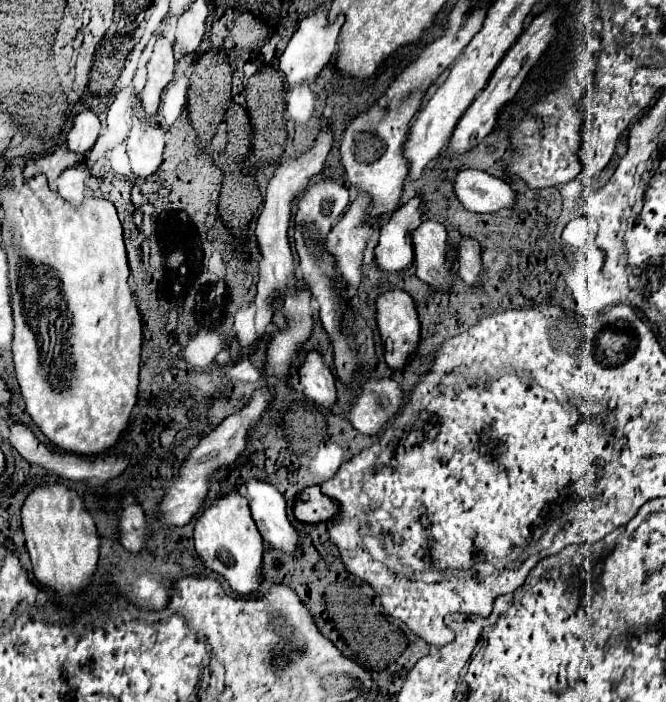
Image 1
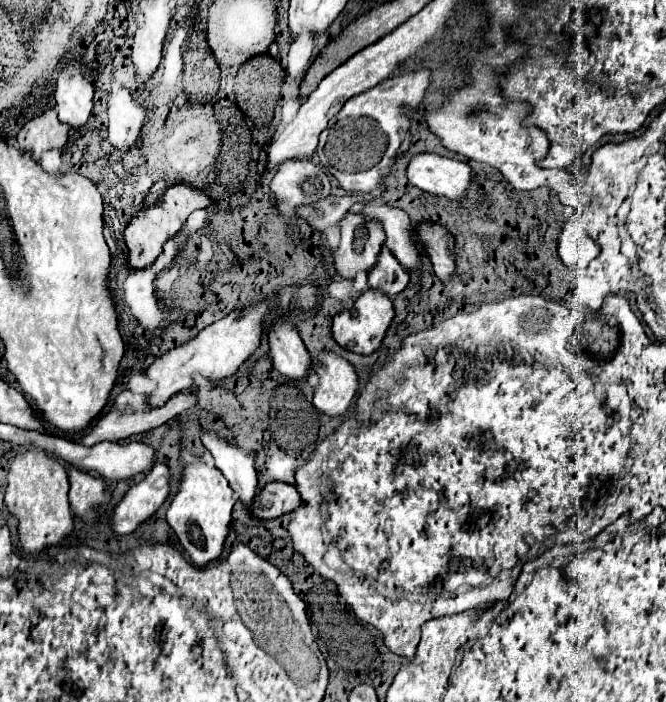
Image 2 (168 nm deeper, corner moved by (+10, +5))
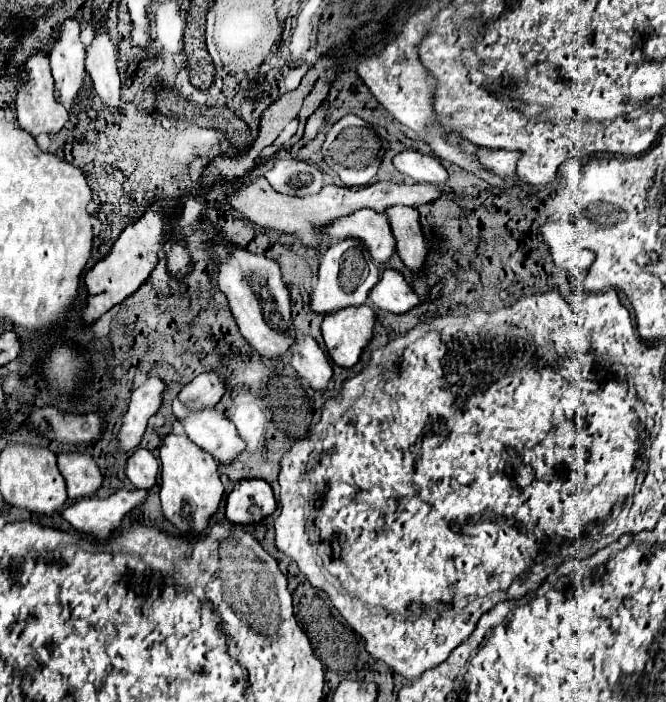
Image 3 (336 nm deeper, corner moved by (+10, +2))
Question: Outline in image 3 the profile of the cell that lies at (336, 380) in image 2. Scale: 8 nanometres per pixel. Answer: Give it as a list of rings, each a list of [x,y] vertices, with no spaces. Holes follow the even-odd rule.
[[[297,337],[291,347],[289,365],[313,387],[323,391],[333,377],[331,361],[313,337]]]

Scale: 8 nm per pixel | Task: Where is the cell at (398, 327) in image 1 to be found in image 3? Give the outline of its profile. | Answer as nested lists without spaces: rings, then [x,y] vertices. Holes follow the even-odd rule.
[[[367,305],[341,309],[325,315],[321,323],[329,357],[339,367],[353,367],[369,343],[375,323],[375,311]]]

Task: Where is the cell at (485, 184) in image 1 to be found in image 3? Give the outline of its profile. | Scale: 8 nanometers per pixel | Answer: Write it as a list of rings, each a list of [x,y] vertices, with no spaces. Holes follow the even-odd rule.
[[[413,149],[397,153],[393,159],[393,165],[397,167],[397,171],[401,171],[403,175],[409,175],[417,183],[441,185],[447,181],[447,171],[435,157],[423,155]]]

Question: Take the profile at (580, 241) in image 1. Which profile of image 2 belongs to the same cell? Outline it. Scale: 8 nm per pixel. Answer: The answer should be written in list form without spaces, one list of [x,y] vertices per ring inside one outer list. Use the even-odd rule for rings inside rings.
[[[567,220],[559,234],[559,258],[563,264],[571,270],[583,272],[597,254],[599,246],[591,240],[591,236],[581,226]]]

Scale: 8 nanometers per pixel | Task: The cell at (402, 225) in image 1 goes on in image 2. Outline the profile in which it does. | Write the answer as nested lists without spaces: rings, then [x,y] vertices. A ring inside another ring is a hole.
[[[383,246],[381,252],[379,252],[375,268],[369,270],[369,284],[371,284],[371,288],[377,288],[377,290],[385,292],[387,296],[395,296],[397,292],[401,292],[407,286],[407,282],[409,282],[407,270]]]

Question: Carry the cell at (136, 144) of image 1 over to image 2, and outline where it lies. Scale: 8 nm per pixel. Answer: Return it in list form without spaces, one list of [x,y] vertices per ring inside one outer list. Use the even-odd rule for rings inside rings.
[[[125,88],[111,90],[109,96],[109,142],[113,148],[127,152],[137,146],[141,130],[147,122],[143,106],[135,104]]]

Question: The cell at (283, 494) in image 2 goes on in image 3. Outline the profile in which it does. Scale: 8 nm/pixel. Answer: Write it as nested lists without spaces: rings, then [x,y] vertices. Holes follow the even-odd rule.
[[[241,479],[225,499],[231,523],[257,523],[275,511],[271,485],[261,479]]]

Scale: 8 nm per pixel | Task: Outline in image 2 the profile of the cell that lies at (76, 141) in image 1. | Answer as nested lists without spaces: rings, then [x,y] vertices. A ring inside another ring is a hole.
[[[65,66],[57,78],[57,114],[59,120],[69,124],[73,130],[85,128],[91,116],[91,98],[93,98],[93,84],[75,68]]]

